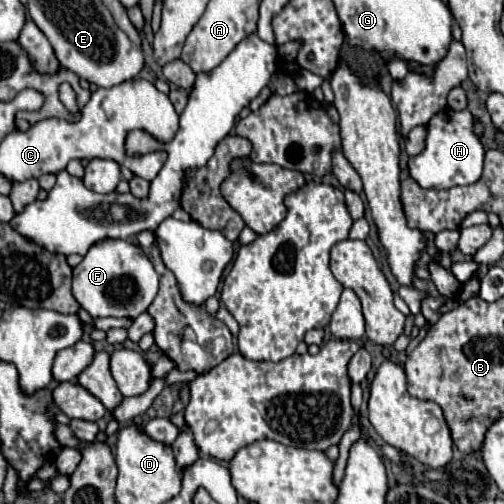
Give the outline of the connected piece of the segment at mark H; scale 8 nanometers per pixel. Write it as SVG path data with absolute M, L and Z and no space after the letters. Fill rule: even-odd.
M446 110L436 114L432 122L428 122L426 148L422 154L412 156L408 160L408 168L410 176L422 188L452 188L478 182L482 176L482 162L484 162L484 150L474 132L472 114L468 110L462 112Z

